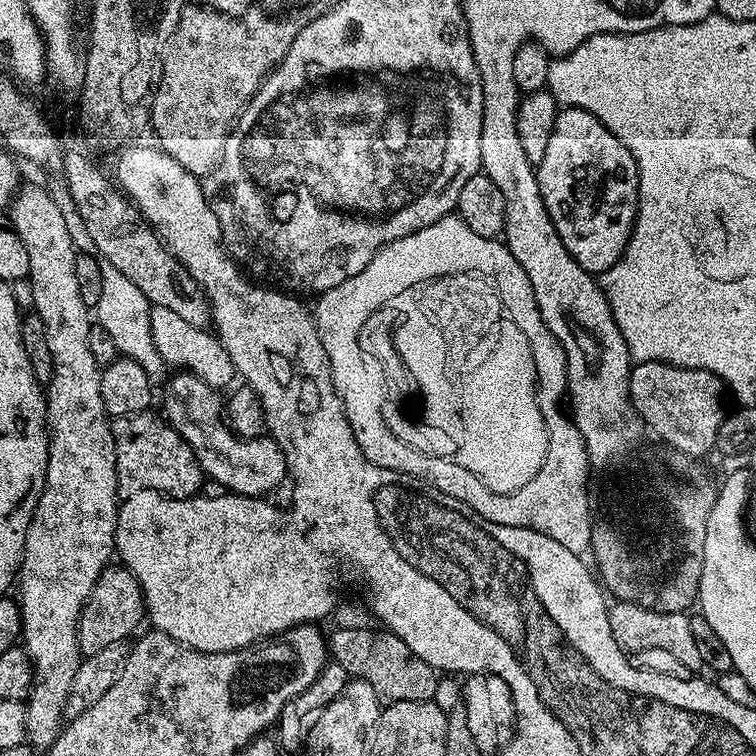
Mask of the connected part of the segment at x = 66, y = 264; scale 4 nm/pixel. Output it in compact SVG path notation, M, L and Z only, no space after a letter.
M25 183L12 197L10 205L10 219L18 238L26 246L26 254L30 254L30 270L28 271L28 280L32 284L32 304L35 315L42 318L42 326L46 326L46 342L50 346L50 354L54 358L54 374L52 381L46 386L46 427L48 430L48 465L46 466L46 478L44 479L44 489L38 498L38 506L32 515L30 526L26 530L26 546L24 547L24 557L20 563L18 573L18 588L20 584L20 596L18 603L20 605L20 620L22 623L22 647L28 653L28 658L32 662L32 689L28 692L26 701L26 740L33 749L47 750L57 736L60 729L65 723L64 707L68 701L70 690L74 686L74 674L78 674L78 666L81 662L80 647L78 646L78 622L84 609L84 603L90 598L90 590L98 582L98 578L104 573L104 569L109 567L116 550L116 519L120 509L120 500L116 490L116 451L114 450L114 438L112 437L112 425L108 411L104 408L102 402L102 390L100 389L101 365L94 362L90 354L90 330L93 321L90 319L90 309L84 305L81 296L78 294L78 281L74 275L74 262L77 258L77 250L70 240L69 231L66 230L65 219L58 210L54 198L49 196L47 187L39 188L36 184Z

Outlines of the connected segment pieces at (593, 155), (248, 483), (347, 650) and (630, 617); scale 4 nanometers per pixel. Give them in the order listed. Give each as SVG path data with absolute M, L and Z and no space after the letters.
M564 106L556 113L554 130L550 130L550 142L546 145L546 155L542 157L540 164L535 165L535 169L538 178L538 190L542 190L542 202L550 214L550 222L554 222L554 230L558 230L558 238L562 238L562 246L566 246L566 250L570 250L574 262L578 262L578 266L582 266L587 272L593 274L603 274L607 268L614 266L614 262L618 262L618 258L626 250L628 240L632 236L632 223L636 221L638 170L630 150L626 150L626 146L622 146L622 142L618 142L618 138L614 138L614 134L610 134L610 130L606 130L606 126L602 126L602 122L598 122L598 118L594 118L594 114L590 114L581 108Z
M191 374L183 375L176 376L173 380L171 377L163 389L164 419L187 440L209 481L221 484L224 487L221 489L238 496L267 497L282 482L284 476L288 475L284 452L267 435L262 435L257 440L240 439L225 421L221 393Z
M376 626L358 629L337 627L335 631L333 636L327 637L331 659L342 666L349 677L370 682L370 686L374 686L374 694L385 705L394 702L422 702L435 697L437 669L422 662L422 658L418 658L418 654L414 654L414 650L410 650L410 646L406 646L406 642L402 642L402 638L393 632Z
M625 600L613 603L608 610L610 634L614 634L614 642L626 654L632 652L665 652L673 656L684 668L689 668L689 673L696 674L704 668L702 657L698 655L698 646L690 630L688 616L682 612L659 612L650 610L646 606L631 604Z

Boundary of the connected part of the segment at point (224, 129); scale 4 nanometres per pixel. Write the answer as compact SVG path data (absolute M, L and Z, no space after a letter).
M185 6L180 11L178 26L174 26L174 34L170 34L160 58L160 81L152 93L150 128L156 131L155 143L160 151L190 174L203 178L216 169L232 125L259 90L261 81L282 62L294 38L303 30L305 17L278 15L282 14L273 14L260 6L247 8L241 16L224 16L213 8L195 6Z

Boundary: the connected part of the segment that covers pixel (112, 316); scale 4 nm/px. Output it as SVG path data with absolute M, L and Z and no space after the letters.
M100 260L100 269L102 270L102 298L98 298L98 306L94 310L94 320L114 338L114 346L118 346L120 356L125 360L138 362L142 370L146 370L146 378L154 386L160 386L165 383L166 363L162 354L155 349L154 338L151 337L151 312L153 305L148 303L146 294L126 278L126 274L114 270L110 262Z

